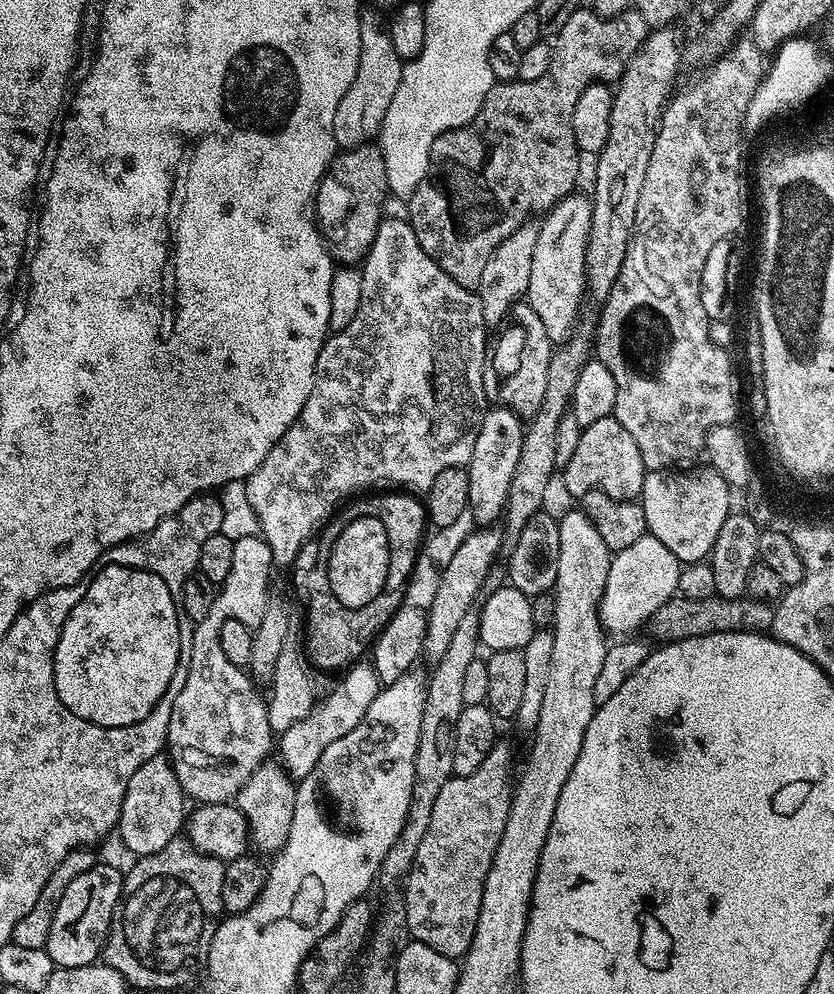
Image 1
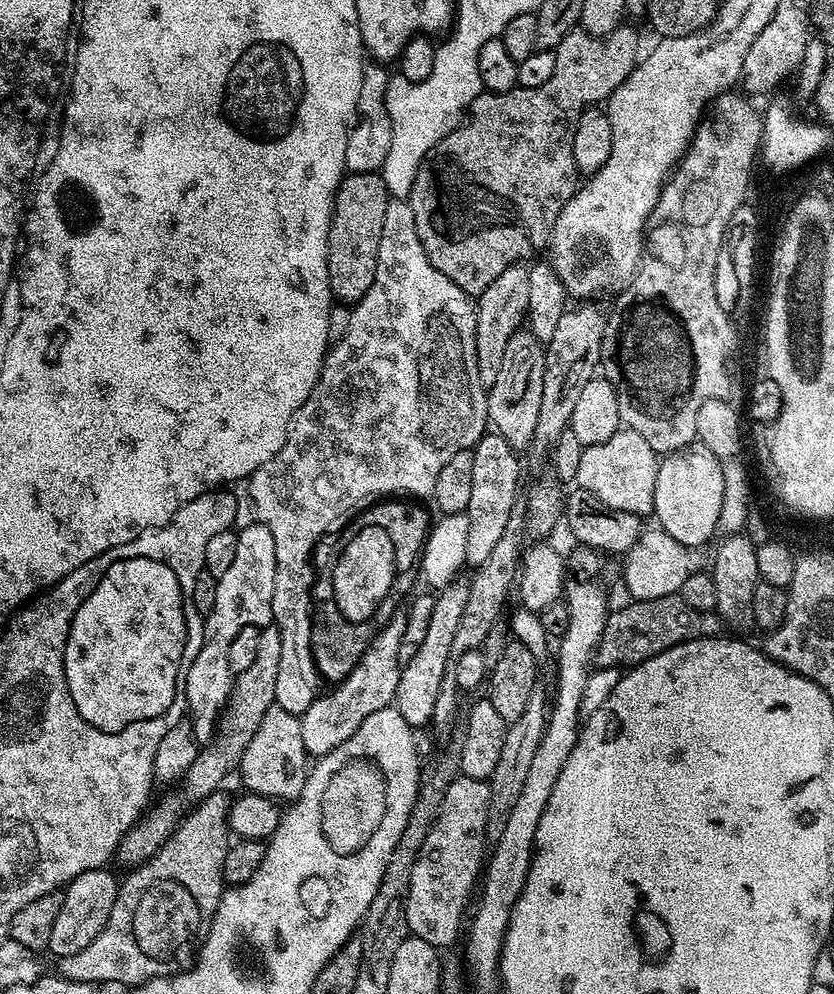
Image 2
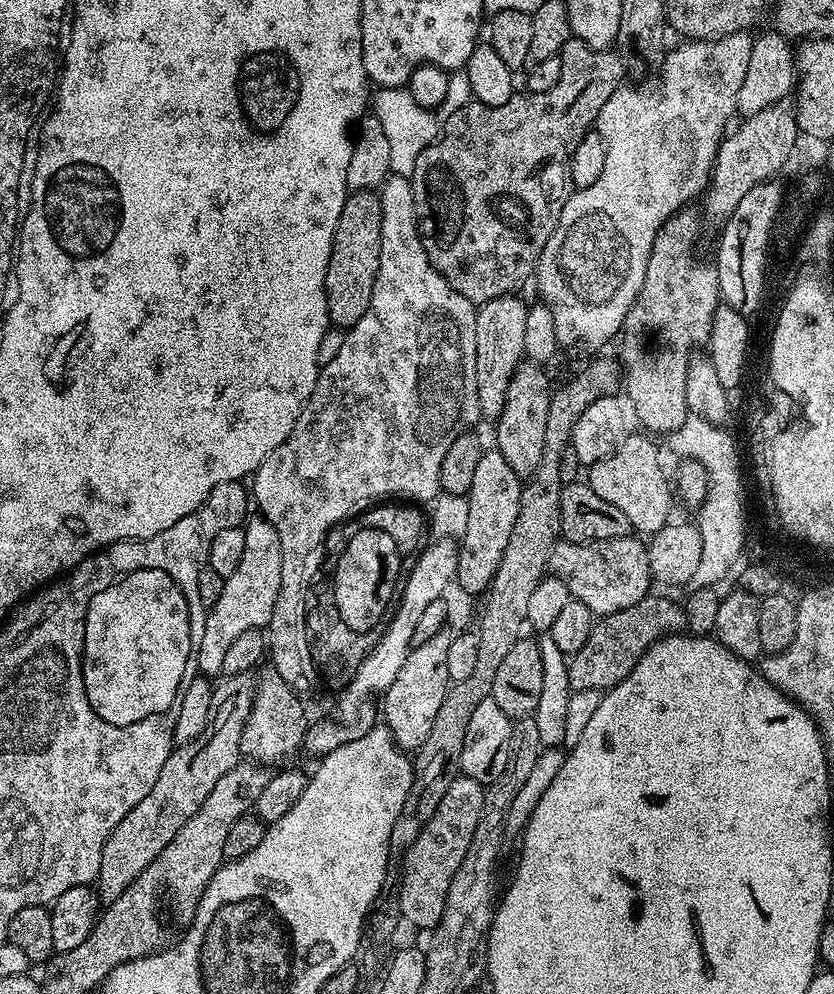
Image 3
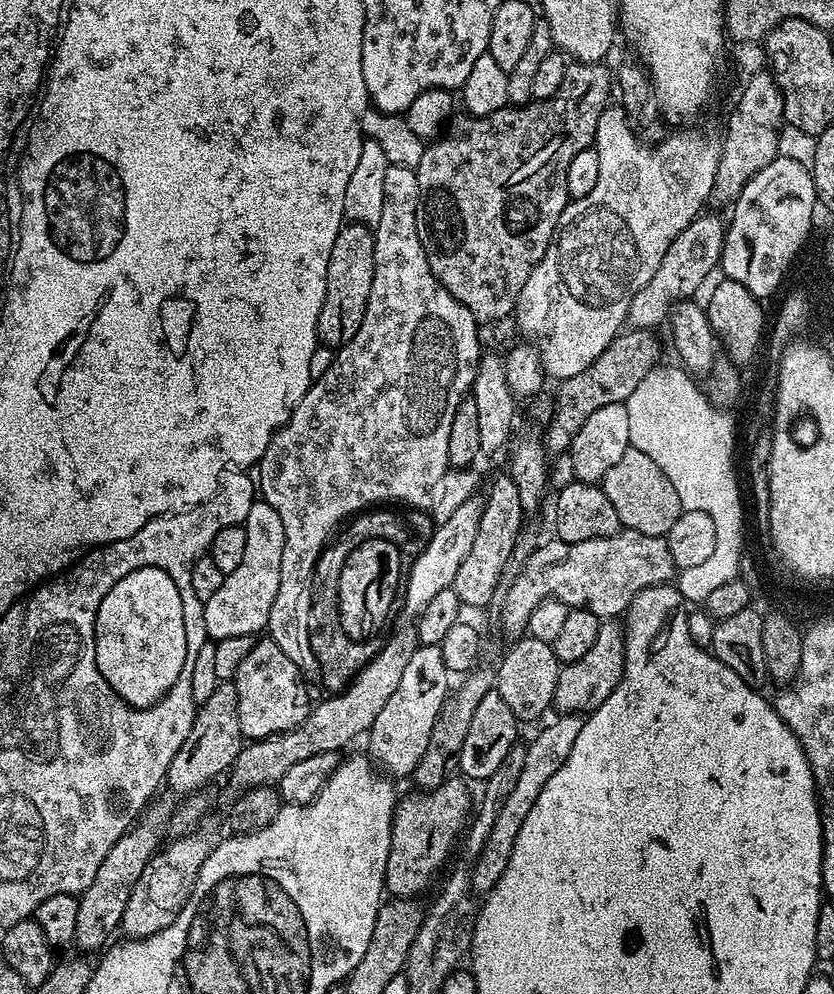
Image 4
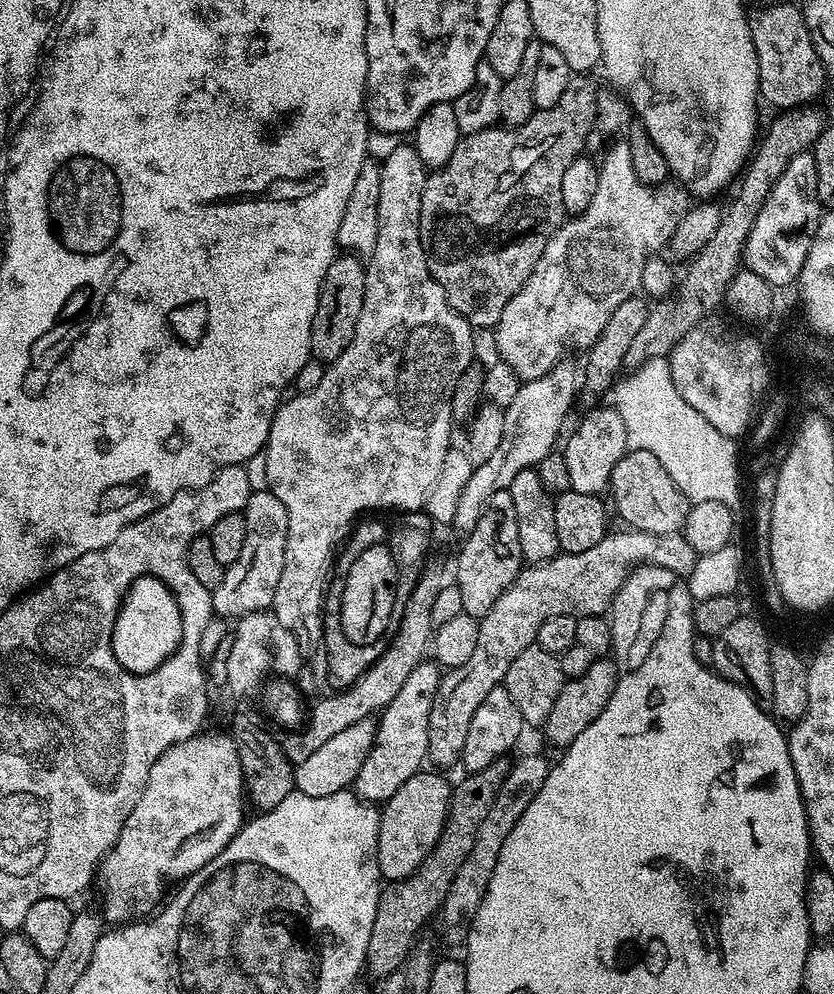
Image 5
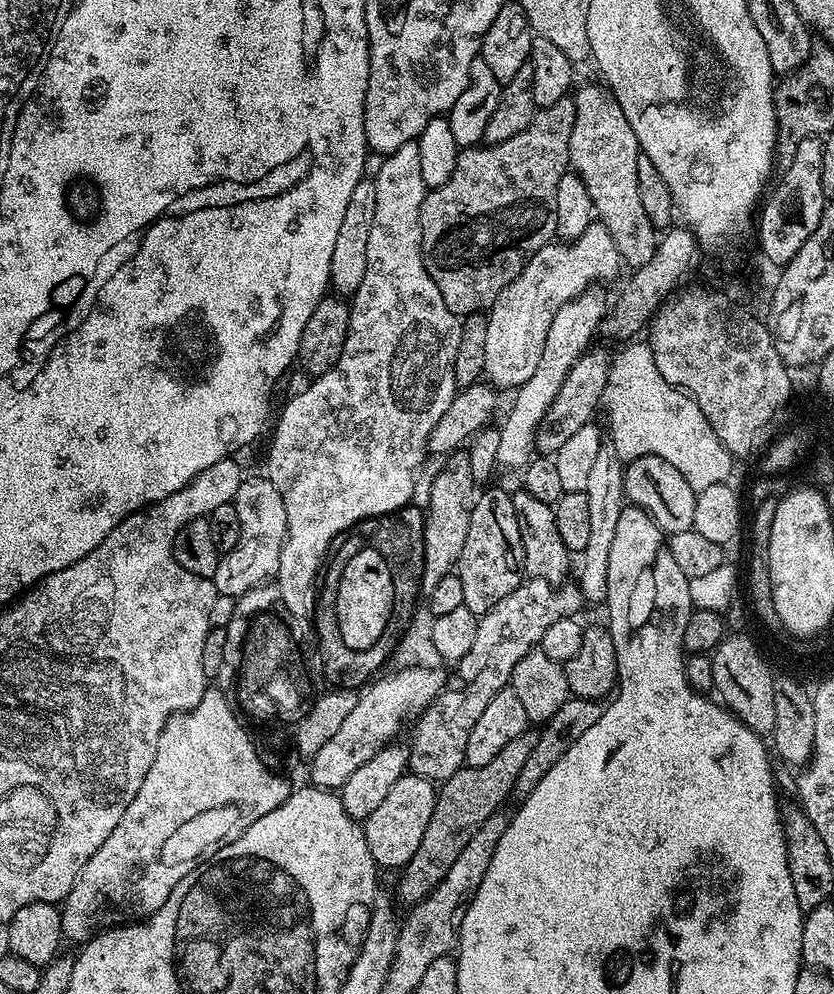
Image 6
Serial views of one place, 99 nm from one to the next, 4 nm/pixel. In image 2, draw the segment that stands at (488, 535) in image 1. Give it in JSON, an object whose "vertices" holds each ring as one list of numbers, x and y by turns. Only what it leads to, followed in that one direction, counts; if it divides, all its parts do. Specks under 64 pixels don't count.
{"vertices":[[453,582,435,593,434,614,430,614,426,638,422,638,418,650,414,650,414,658,403,661,394,706,398,714,402,714,402,718,406,718,406,722,414,730,420,730,424,723,427,725,434,714,434,702,438,698,438,690,442,690,442,682,453,659,454,634,460,625,467,593,468,586,464,582]]}

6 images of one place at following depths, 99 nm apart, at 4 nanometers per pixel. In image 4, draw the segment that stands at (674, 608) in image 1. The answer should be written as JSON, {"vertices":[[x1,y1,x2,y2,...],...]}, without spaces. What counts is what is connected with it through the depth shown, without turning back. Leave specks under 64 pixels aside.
{"vertices":[[615,619,603,621,598,636,578,661,561,667,558,674,558,686,554,690,552,703,560,714,591,714,595,708,602,706,618,686,624,673,624,629]]}

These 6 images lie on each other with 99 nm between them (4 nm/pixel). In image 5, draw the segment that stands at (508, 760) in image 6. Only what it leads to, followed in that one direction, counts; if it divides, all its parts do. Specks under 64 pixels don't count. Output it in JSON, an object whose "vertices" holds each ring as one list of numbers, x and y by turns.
{"vertices":[[507,759,495,760,493,764,486,766,486,770,467,773,463,777,465,780,453,787,444,829,442,834,438,834,438,842,434,850,430,850,426,862,422,862,422,866,418,866,414,874,385,883,381,887,374,914,374,930,370,930,367,971,384,976,395,968,396,971,403,969,408,953,417,943,416,935,419,934,420,927,431,916,435,917,439,913,440,906,450,890,450,882,454,882,462,862,466,862,470,850,474,850,474,838,478,826,482,826,482,818,486,818,509,767]]}

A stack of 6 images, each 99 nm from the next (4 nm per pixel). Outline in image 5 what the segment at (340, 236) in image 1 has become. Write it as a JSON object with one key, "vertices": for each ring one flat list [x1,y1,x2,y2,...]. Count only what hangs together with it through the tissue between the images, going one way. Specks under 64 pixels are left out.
{"vertices":[[340,254,333,260,330,270,320,287,318,310,314,314,310,342,312,356,325,362,336,360,350,346,354,330,358,326,358,314,362,314,362,302,366,294,366,264,355,254]]}

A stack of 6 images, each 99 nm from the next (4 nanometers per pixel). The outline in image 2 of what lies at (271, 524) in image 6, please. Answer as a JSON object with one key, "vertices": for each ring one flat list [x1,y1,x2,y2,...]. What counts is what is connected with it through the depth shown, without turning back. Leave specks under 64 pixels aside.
{"vertices":[[251,522,236,532,238,551,234,562,216,581,214,608,203,619,203,644,190,662,190,674,186,674,187,719,192,726,192,735,197,741,212,739,218,728,220,713,232,695,234,675,228,663,232,640,246,626,269,627,273,618,274,592,274,537,266,526]]}

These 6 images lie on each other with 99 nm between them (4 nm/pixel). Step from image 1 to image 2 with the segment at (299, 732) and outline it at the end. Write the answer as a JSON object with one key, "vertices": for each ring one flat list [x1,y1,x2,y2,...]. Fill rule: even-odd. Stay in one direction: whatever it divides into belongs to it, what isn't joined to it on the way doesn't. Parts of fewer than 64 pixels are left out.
{"vertices":[[396,611,393,617,383,629,373,638,372,643,362,654,361,660,354,666,349,676,337,683,331,690,317,695,316,701,300,717,302,726,302,742,304,751,309,757,319,758,346,742,374,710,382,710,389,707,395,701,398,690,398,678,402,661,398,658,398,646,402,642,402,630,405,629,405,613],[325,695,325,696,324,696]]}

